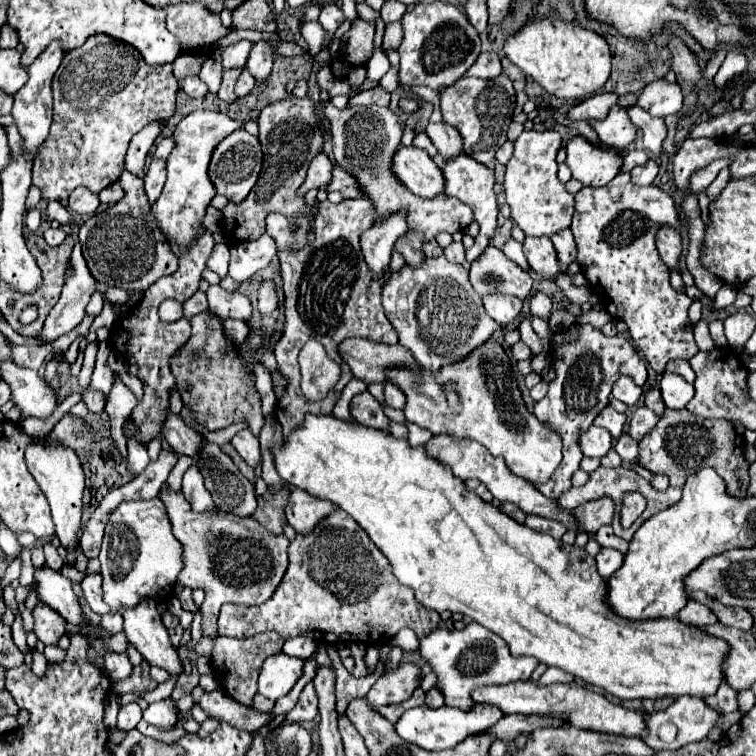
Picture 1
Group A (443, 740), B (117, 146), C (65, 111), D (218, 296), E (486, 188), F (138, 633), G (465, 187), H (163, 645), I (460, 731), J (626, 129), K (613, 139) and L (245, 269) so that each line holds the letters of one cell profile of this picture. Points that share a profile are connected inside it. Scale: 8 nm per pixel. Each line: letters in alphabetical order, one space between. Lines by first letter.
A I
B C
D
E G
F H
J K
L

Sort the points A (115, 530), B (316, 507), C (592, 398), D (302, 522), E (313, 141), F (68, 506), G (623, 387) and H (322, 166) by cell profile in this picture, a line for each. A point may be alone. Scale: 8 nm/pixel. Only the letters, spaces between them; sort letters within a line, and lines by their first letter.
A
B D
C
E
F
G
H

